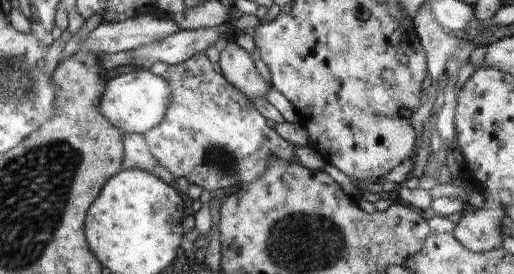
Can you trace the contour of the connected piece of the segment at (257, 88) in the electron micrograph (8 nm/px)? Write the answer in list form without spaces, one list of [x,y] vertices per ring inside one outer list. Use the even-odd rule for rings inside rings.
[[[232,38],[220,54],[218,62],[222,75],[234,85],[235,90],[242,92],[247,100],[265,98],[272,88],[257,74],[251,56],[243,48],[239,48],[239,45]]]

